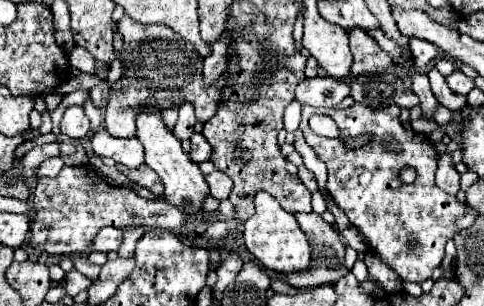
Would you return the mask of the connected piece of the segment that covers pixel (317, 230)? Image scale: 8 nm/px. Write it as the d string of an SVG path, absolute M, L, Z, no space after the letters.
M304 213L304 215L296 215L300 229L308 235L310 247L312 247L312 263L314 259L320 255L320 261L316 261L316 265L312 265L310 269L306 269L304 273L274 273L274 277L278 280L288 281L292 287L296 289L304 289L304 287L320 287L320 285L332 285L338 283L338 279L342 279L348 269L344 267L344 243L340 241L340 235L336 233L336 229L332 225L328 225L320 215L316 213Z

